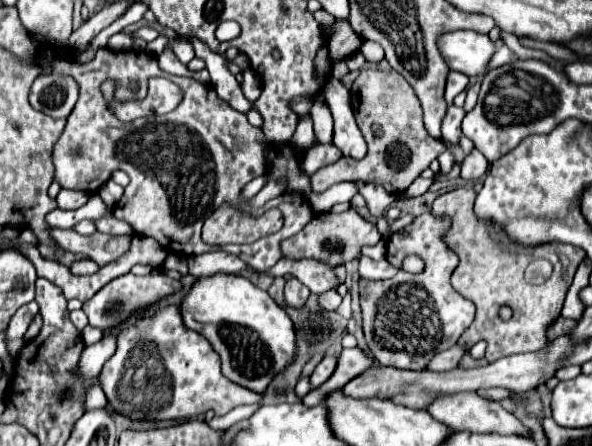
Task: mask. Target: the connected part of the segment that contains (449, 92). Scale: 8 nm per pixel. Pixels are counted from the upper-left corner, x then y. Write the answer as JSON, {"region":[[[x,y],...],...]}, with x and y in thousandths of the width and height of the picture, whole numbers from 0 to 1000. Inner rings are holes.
{"region":[[[760,161],[760,166],[757,166],[757,175],[753,175],[753,206],[750,206],[753,229],[757,229],[757,233],[764,233],[767,215],[770,215],[770,211],[777,211],[780,202],[787,202],[791,184],[794,184],[794,179],[787,175],[787,166]]]}

